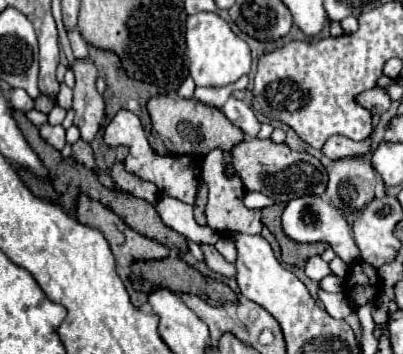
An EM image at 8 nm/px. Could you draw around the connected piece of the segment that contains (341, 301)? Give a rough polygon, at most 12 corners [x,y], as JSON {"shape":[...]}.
{"shape":[[319,290],[319,300],[333,318],[347,318],[353,304],[343,292]]}

